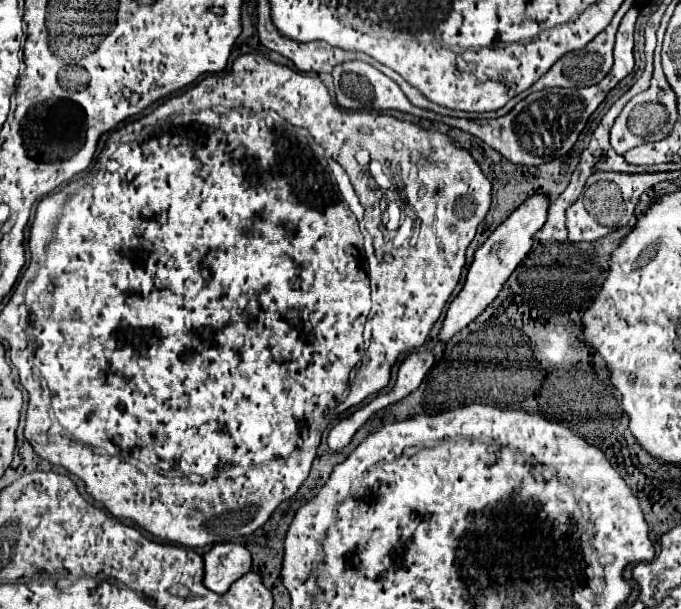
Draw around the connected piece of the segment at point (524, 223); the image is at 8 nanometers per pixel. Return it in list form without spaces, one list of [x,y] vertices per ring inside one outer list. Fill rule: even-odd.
[[[537,192],[529,196],[517,210],[511,212],[511,216],[503,224],[499,224],[493,230],[493,234],[485,240],[485,244],[477,248],[475,260],[467,272],[467,280],[461,292],[449,304],[449,310],[439,330],[439,342],[449,342],[459,330],[463,330],[473,318],[477,318],[477,314],[481,314],[481,310],[485,310],[485,306],[499,294],[501,286],[505,284],[505,278],[509,278],[509,274],[517,268],[517,264],[531,250],[533,234],[545,224],[547,210],[549,210],[549,194]]]

